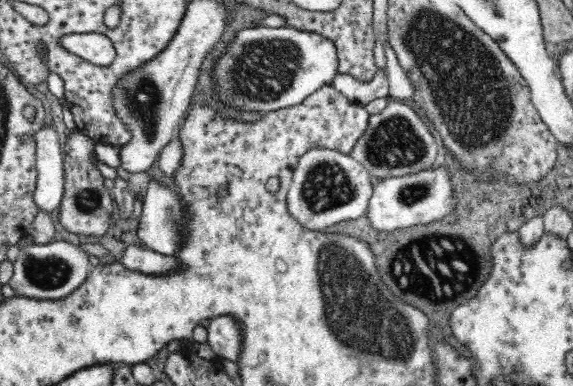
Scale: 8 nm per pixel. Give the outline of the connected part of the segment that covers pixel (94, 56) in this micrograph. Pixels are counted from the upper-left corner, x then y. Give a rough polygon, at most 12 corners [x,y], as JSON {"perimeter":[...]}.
{"perimeter":[[66,34],[60,45],[92,65],[108,66],[114,45],[105,34]]}

